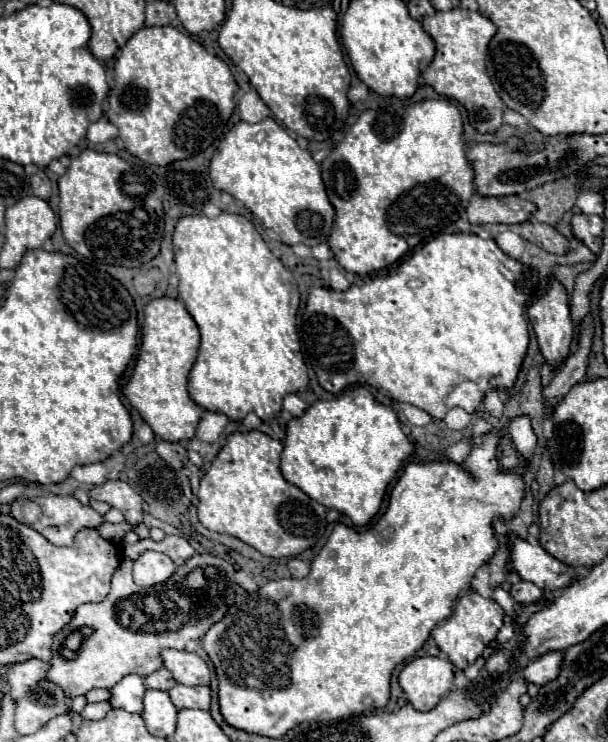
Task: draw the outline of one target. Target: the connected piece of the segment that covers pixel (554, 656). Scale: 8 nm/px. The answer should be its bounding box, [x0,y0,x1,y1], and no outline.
[524,652,562,686]

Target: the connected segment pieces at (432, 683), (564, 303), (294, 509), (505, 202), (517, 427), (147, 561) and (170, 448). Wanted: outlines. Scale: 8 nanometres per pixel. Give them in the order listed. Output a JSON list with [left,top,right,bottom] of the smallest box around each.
[[398,656,454,710],[528,280,572,368],[198,432,326,558],[466,194,534,224],[508,418,536,458],[134,552,176,586],[156,438,186,470]]

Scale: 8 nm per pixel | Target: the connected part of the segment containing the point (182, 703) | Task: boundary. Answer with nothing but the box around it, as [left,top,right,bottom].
[168,684,210,710]

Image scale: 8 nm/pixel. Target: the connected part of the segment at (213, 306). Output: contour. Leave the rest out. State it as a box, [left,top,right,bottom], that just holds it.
[174,212,308,422]

